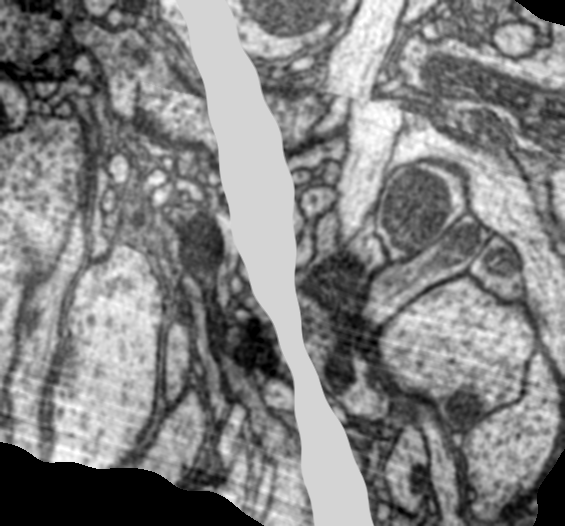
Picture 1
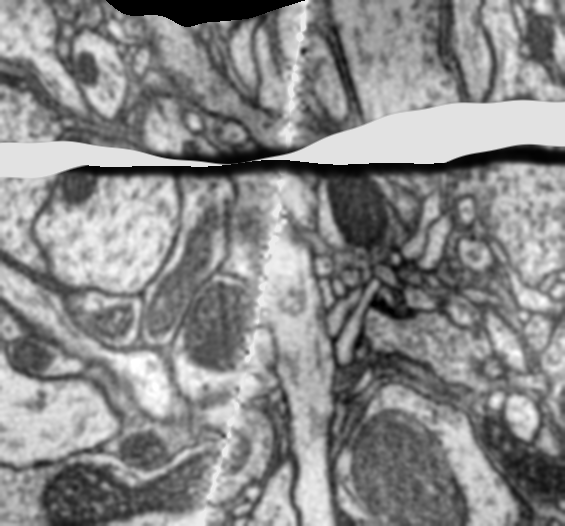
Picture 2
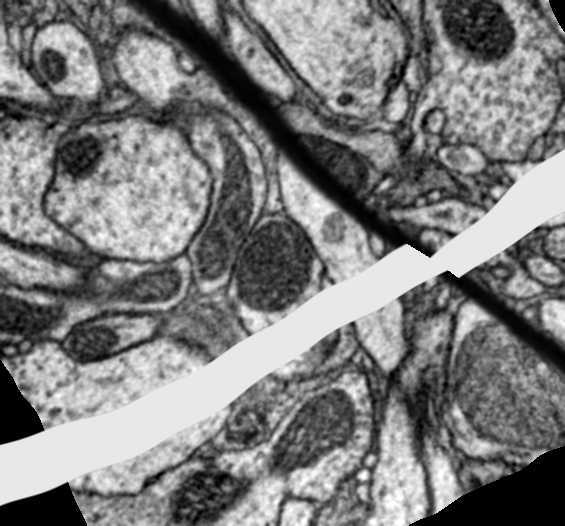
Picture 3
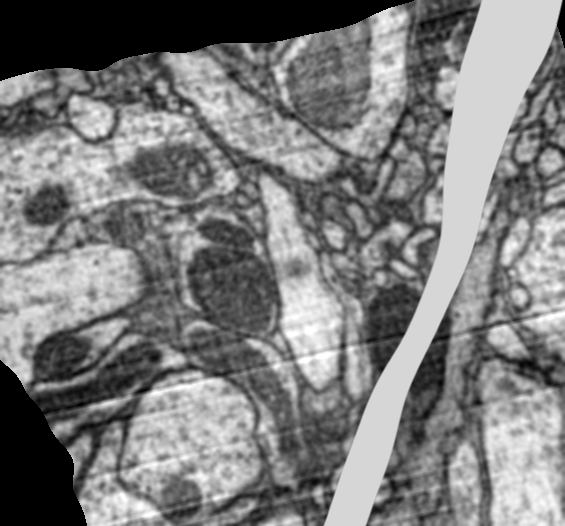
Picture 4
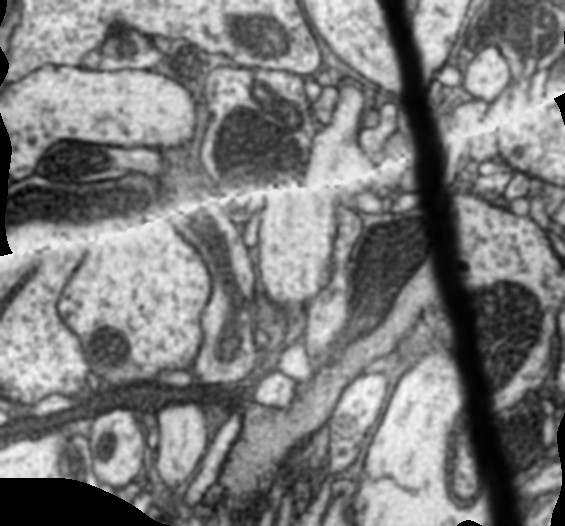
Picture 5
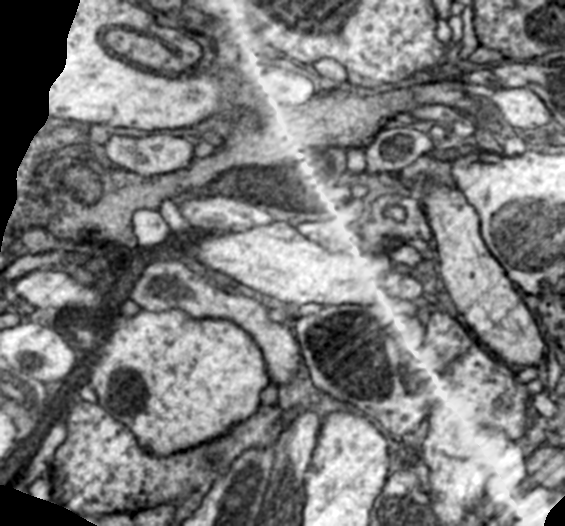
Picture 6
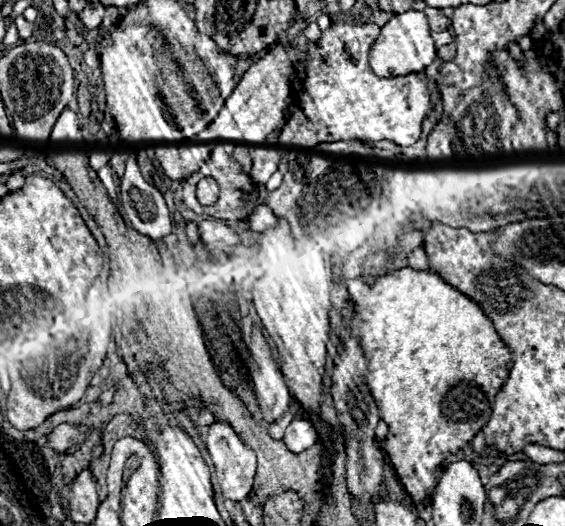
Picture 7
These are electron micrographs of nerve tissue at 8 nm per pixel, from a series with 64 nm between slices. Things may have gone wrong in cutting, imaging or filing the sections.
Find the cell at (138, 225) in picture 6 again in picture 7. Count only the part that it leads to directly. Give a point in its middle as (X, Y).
(300, 437)

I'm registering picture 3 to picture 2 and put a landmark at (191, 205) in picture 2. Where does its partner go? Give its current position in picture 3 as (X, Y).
(215, 171)

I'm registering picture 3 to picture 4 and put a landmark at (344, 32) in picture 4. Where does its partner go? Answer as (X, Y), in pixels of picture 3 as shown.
(547, 411)

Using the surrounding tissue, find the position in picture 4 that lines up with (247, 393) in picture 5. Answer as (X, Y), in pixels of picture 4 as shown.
(327, 494)

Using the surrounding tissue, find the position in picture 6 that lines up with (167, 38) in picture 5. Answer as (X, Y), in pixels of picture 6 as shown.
(424, 481)

